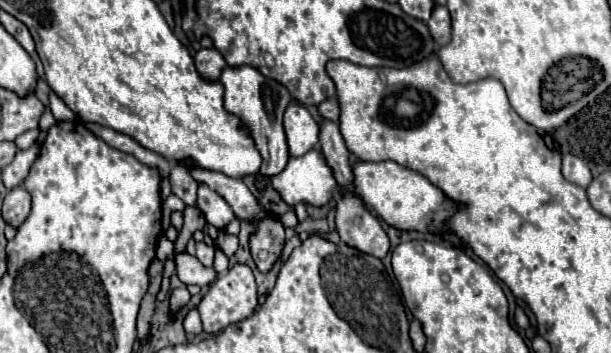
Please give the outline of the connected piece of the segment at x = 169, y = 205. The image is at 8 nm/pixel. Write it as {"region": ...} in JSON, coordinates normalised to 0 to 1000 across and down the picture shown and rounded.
{"region":[[[280,547],[277,552],[277,564],[267,567],[267,586],[265,586],[265,646],[273,652],[280,640],[280,606],[285,598],[300,598],[304,581],[301,572],[293,564],[288,552]]]}

